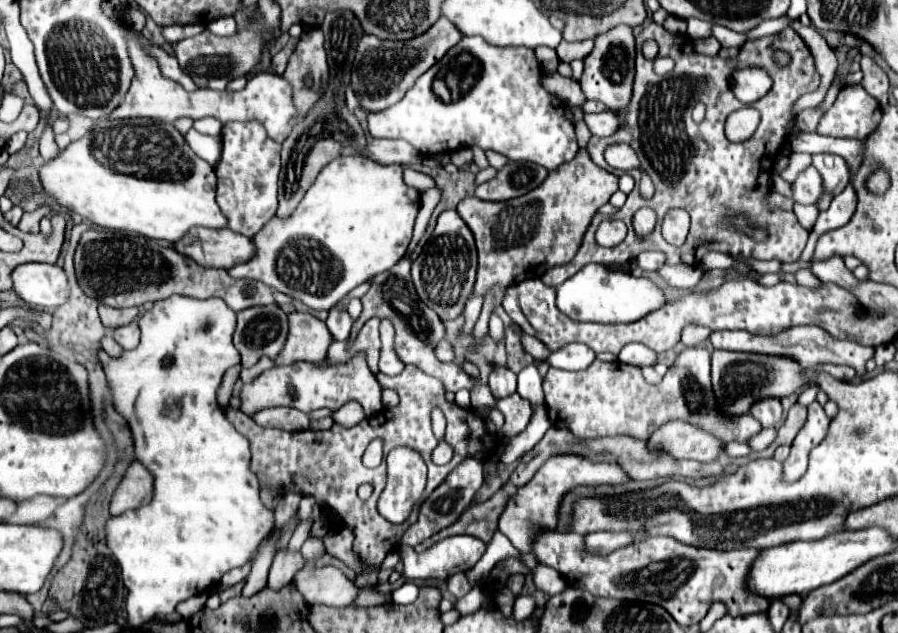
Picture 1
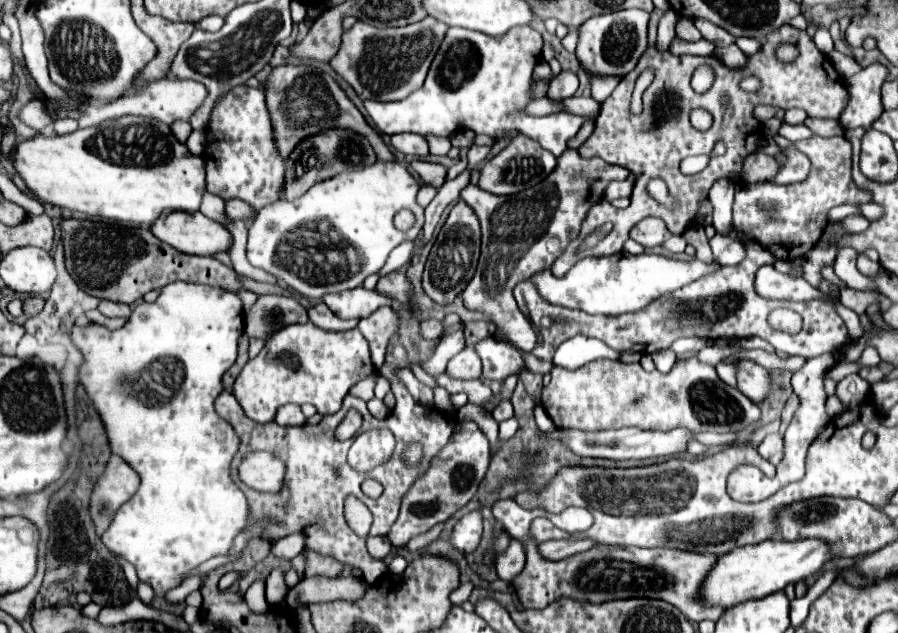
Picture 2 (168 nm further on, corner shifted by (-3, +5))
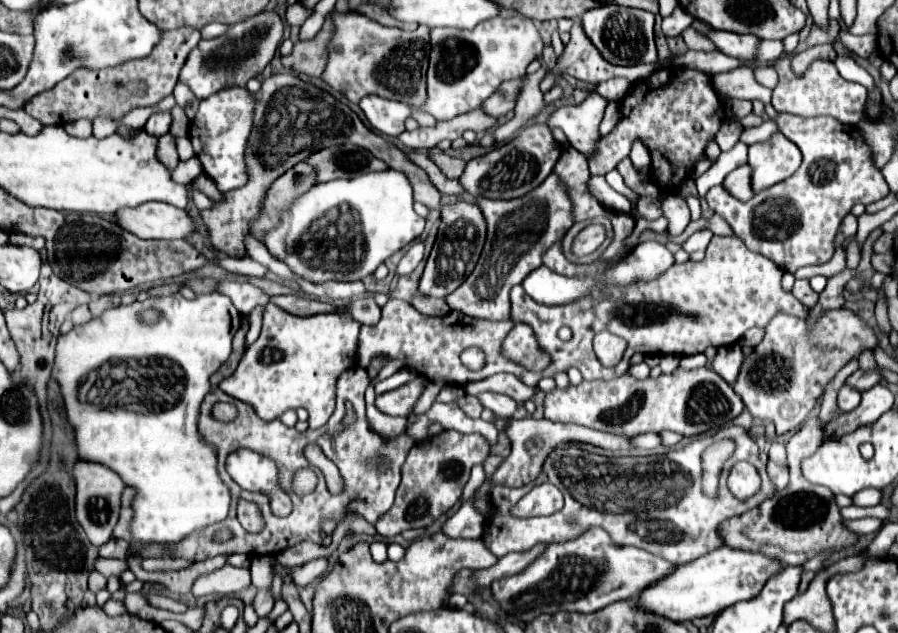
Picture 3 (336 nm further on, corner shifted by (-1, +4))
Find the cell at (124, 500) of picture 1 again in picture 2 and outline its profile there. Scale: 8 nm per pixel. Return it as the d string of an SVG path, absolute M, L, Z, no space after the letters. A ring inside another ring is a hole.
M110 456L104 474L96 480L90 496L90 518L96 526L96 534L102 536L112 522L118 508L134 496L140 486L140 478L132 468L118 456Z

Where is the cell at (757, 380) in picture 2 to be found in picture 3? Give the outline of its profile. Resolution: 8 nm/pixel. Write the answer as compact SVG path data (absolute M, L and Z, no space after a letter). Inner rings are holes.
M734 343L734 345L718 349L718 355L712 361L712 369L720 377L724 377L730 385L734 385L736 379L738 379L738 375L740 375L742 363L744 363L744 353L742 353L740 345Z

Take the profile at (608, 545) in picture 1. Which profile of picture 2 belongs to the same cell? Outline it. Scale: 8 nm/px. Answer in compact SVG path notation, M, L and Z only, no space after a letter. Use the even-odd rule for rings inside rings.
M548 540L538 544L538 552L546 560L562 560L576 552L584 552L592 546L596 546L594 540Z

